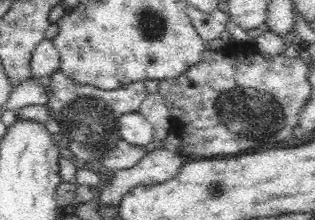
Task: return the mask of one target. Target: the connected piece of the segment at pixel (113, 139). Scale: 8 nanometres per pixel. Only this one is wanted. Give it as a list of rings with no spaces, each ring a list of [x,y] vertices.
[[[60,69],[53,75],[50,75],[51,83],[46,87],[47,96],[49,97],[46,103],[49,116],[61,127],[61,133],[65,134],[65,139],[69,140],[68,149],[73,152],[73,156],[77,158],[77,165],[84,166],[87,163],[101,162],[107,158],[108,152],[111,152],[115,144],[121,140],[118,120],[124,115],[134,112],[139,112],[141,102],[154,92],[158,92],[159,80],[144,80],[141,82],[132,82],[124,88],[115,90],[101,90],[97,87],[89,85],[81,85],[69,78],[66,73]]]

